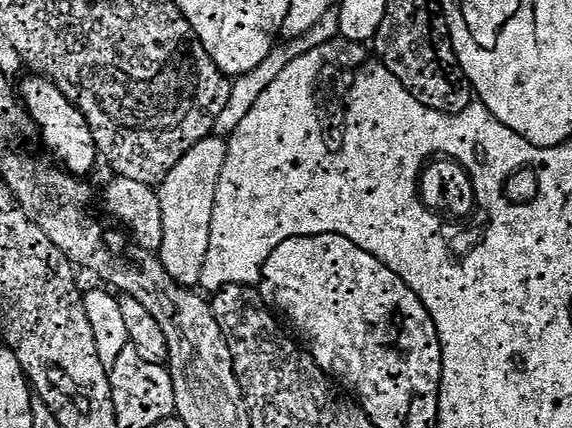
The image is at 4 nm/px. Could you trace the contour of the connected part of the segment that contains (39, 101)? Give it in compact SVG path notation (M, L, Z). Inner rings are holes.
M43 77L28 78L32 79L18 87L18 95L38 128L39 138L44 138L45 145L57 155L55 158L69 175L88 177L92 166L98 163L98 152L92 129L84 120L83 113L56 88L55 83Z

